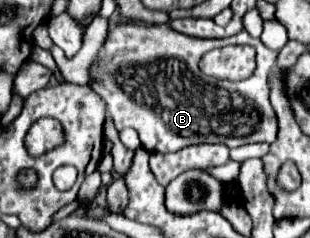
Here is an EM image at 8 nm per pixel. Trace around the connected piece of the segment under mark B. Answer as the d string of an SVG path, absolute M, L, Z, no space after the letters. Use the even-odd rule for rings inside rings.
M170 22L118 24L110 30L90 74L92 88L106 102L116 130L134 128L148 152L178 152L202 142L238 148L252 142L274 142L278 134L278 120L268 98L268 76L276 58L278 52L266 48L260 38L252 38L246 30L230 38L198 40L174 32ZM228 44L252 44L258 50L258 76L230 82L200 72L200 58L208 50Z

